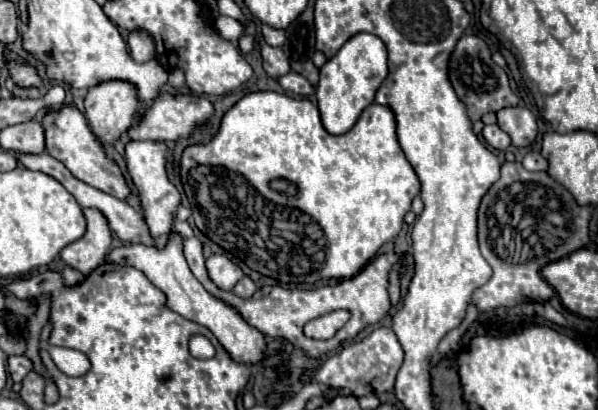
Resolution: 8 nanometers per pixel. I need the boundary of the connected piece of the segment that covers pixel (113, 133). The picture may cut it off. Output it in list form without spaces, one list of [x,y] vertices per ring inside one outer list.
[[[103,81],[95,87],[89,89],[87,97],[85,97],[85,115],[87,121],[93,129],[93,133],[99,137],[99,141],[111,149],[115,145],[115,141],[131,127],[131,119],[135,119],[135,113],[139,109],[139,95],[137,95],[137,87],[133,83],[127,81]]]

